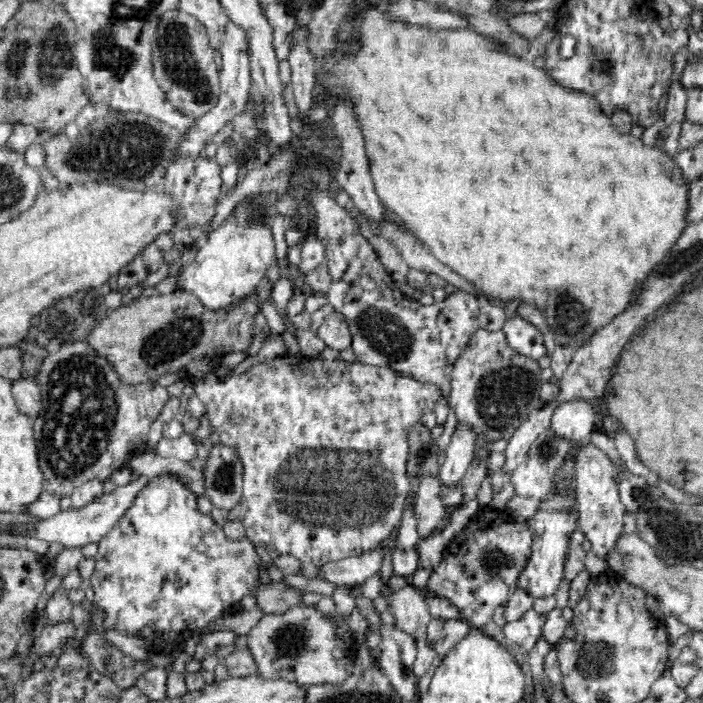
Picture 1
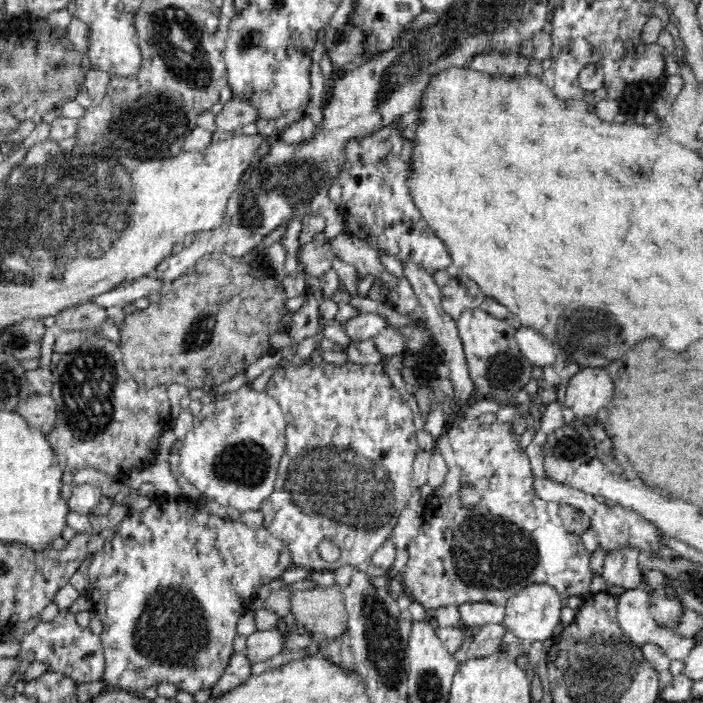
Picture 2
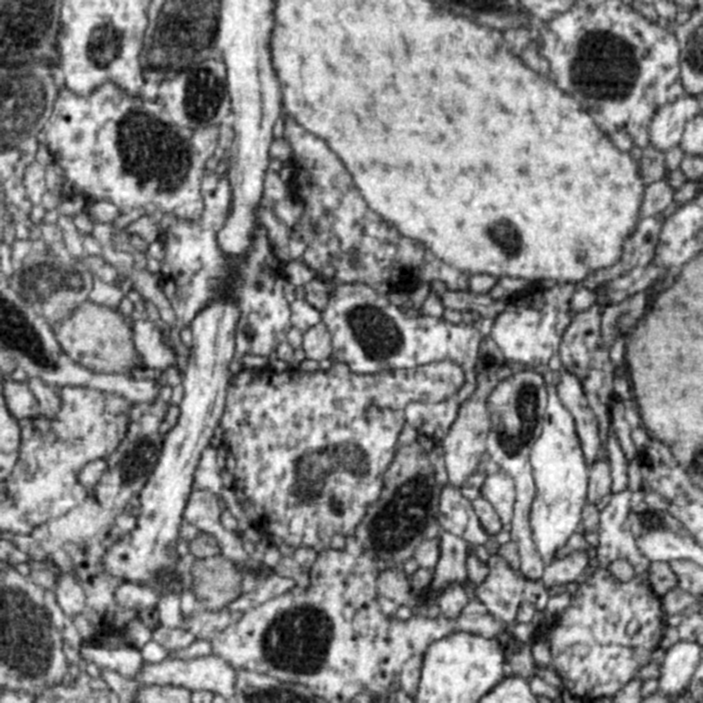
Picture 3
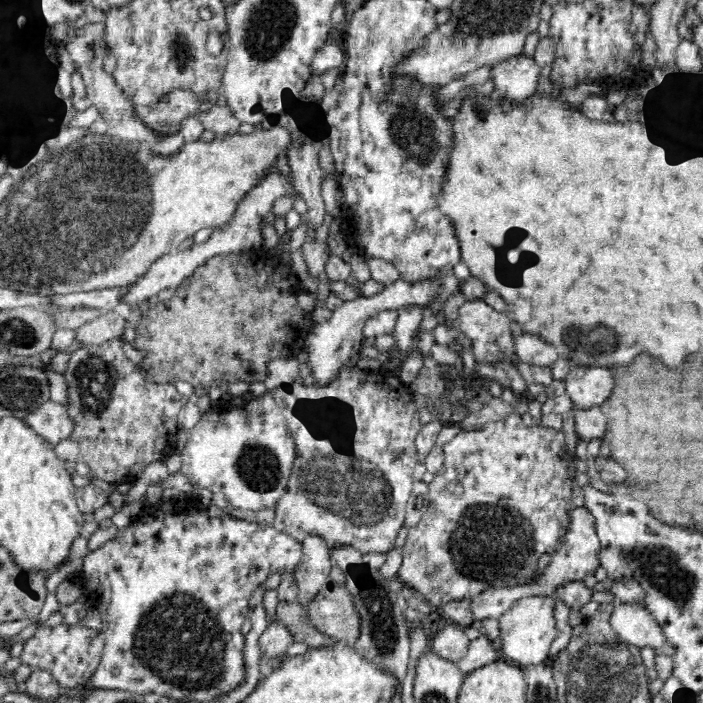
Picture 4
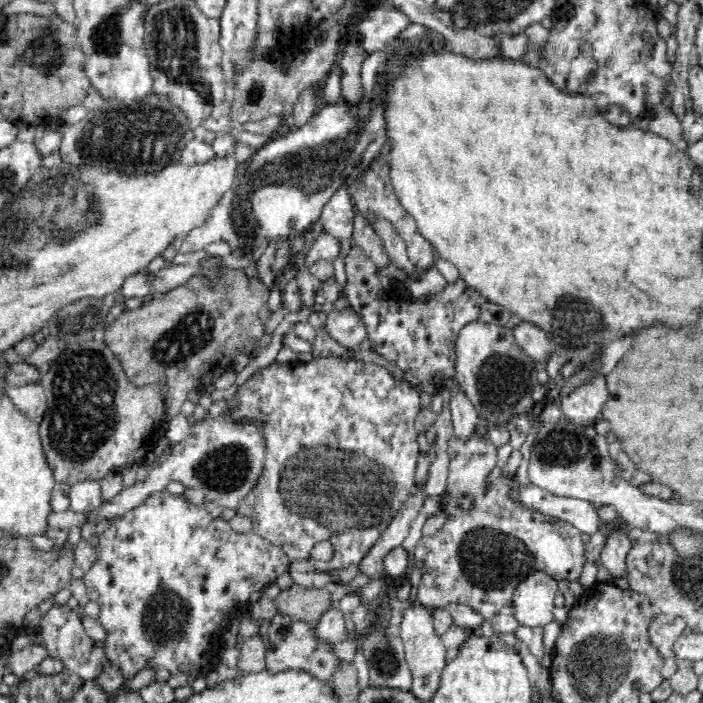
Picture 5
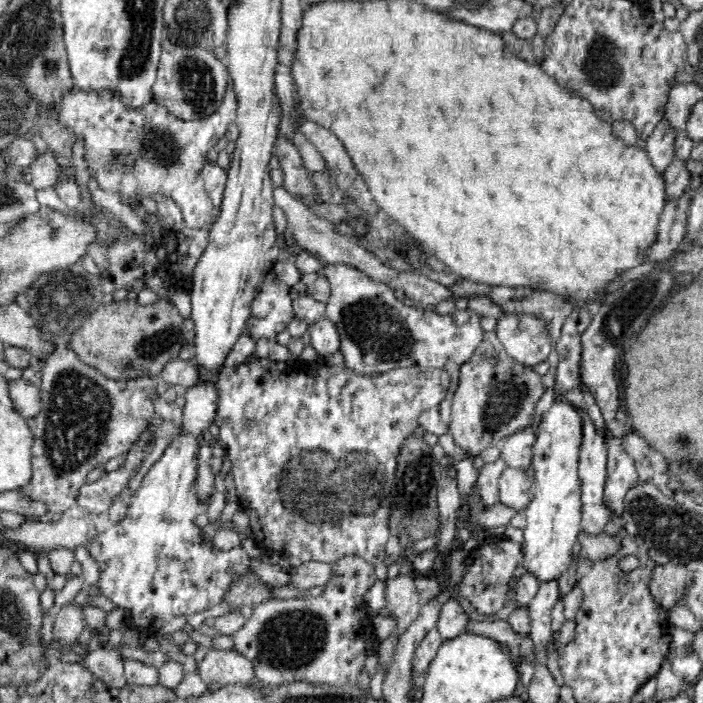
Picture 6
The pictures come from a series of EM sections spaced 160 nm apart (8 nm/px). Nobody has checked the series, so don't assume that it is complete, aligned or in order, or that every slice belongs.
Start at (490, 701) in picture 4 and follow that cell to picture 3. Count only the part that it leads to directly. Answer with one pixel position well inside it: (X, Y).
(458, 671)

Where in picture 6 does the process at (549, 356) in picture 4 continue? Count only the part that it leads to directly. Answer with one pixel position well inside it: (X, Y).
(525, 338)

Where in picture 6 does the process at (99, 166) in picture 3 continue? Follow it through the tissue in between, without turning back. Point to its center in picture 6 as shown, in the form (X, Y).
(132, 153)

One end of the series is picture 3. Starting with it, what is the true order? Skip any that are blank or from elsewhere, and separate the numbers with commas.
3, 6, 1, 5, 2, 4

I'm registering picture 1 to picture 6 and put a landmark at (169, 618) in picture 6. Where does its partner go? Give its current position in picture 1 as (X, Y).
(169, 618)

